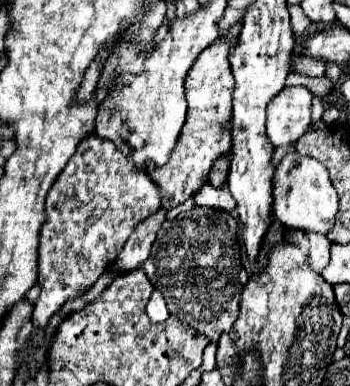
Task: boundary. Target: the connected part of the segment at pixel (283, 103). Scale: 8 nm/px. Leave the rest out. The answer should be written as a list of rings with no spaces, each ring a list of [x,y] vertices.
[[[304,86],[284,88],[268,106],[268,138],[274,146],[294,144],[304,132],[308,132],[312,120],[306,116],[306,106],[310,106],[312,94]]]

